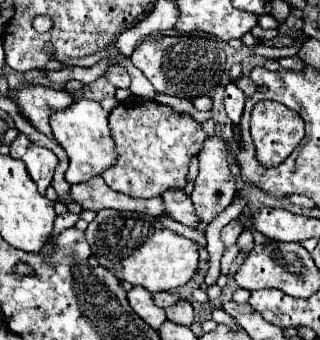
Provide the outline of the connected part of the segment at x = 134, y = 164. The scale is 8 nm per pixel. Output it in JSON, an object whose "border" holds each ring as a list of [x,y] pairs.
{"border":[[[131,96],[109,114],[111,138],[115,142],[117,162],[103,172],[107,186],[135,198],[155,198],[167,188],[183,188],[187,182],[189,160],[203,146],[205,132],[189,114],[179,114],[153,100]]]}

